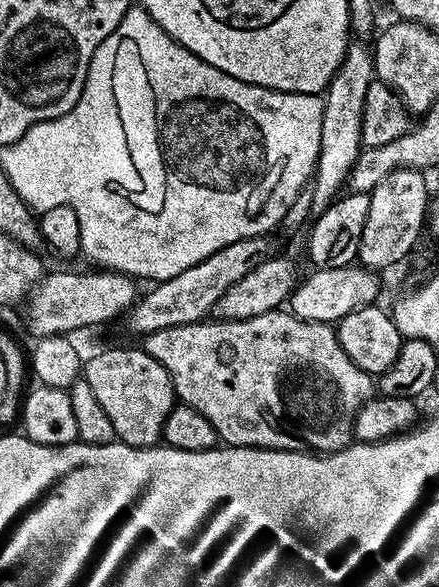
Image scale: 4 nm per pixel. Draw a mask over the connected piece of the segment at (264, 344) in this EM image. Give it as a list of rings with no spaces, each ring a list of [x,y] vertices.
[[[276,310],[269,314],[257,314],[252,320],[217,320],[208,318],[197,324],[186,324],[185,326],[169,326],[165,330],[157,330],[142,337],[141,347],[148,352],[169,374],[169,378],[175,387],[176,397],[182,403],[187,404],[193,410],[205,414],[209,422],[213,422],[213,430],[217,430],[220,441],[232,448],[283,448],[287,452],[313,452],[326,454],[346,448],[353,440],[353,429],[355,426],[355,415],[359,407],[373,395],[373,377],[369,372],[363,372],[361,366],[357,366],[341,350],[338,331],[330,324],[302,320],[293,315],[290,310]]]

